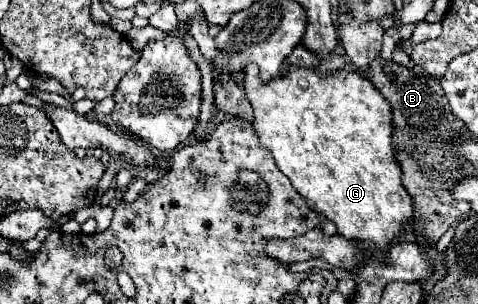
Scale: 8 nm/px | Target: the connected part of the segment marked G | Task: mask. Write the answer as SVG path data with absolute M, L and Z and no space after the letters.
M249 65L245 67L243 71L243 91L245 91L245 97L249 99L251 107L253 107L253 129L255 129L255 135L257 139L261 141L261 145L265 145L265 149L271 151L277 167L291 179L293 187L299 191L299 195L307 201L309 209L317 211L317 213L323 213L329 221L333 221L339 229L339 235L345 237L345 239L361 239L361 241L373 241L379 249L387 247L389 243L393 243L399 235L399 231L403 229L405 223L411 221L411 215L413 215L413 205L411 205L411 197L407 195L407 191L403 189L401 185L401 169L399 165L395 163L395 157L393 157L393 143L391 143L391 107L387 103L387 99L383 99L383 95L373 87L369 85L369 81L359 75L359 73L353 73L353 71L335 71L335 73L329 73L329 75L317 75L315 69L311 67L293 67L289 69L289 75L279 75L267 83L261 81L259 77L259 71L257 71L257 65Z

